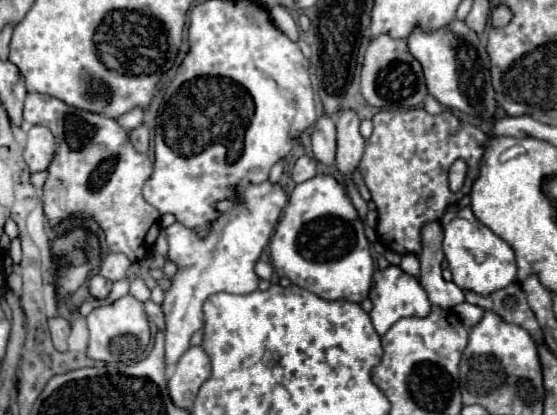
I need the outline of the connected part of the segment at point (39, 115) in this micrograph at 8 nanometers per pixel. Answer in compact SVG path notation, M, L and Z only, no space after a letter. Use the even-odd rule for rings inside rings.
M28 94L24 120L50 128L56 138L58 150L48 168L48 180L42 194L48 220L58 224L60 218L70 214L90 216L104 228L112 252L122 252L132 262L142 260L160 232L158 210L142 198L142 186L152 174L150 158L132 148L128 134L116 120L68 106L54 96Z

